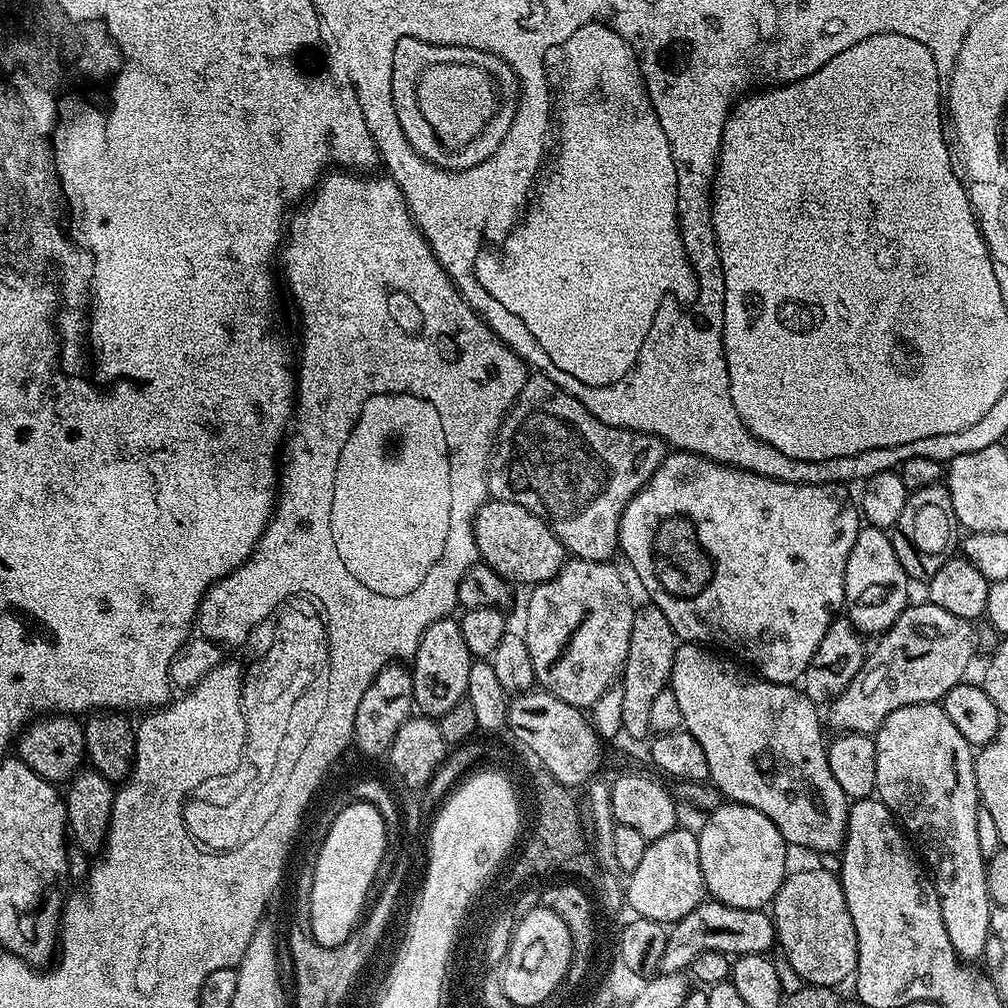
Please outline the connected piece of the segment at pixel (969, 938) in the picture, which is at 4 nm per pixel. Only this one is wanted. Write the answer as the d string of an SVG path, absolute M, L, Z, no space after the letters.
M936 702L911 704L894 710L894 714L890 714L874 733L874 739L875 795L893 813L896 823L910 837L923 863L930 869L930 879L938 894L950 946L961 961L979 961L986 950L986 938L990 935L990 914L994 903L988 896L986 857L982 850L978 850L978 810L982 805L974 774L973 745L958 734L958 726L950 722L943 707Z

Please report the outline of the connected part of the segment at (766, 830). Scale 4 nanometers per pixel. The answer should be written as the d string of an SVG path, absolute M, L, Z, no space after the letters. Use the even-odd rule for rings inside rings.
M735 802L721 803L719 808L707 813L705 820L708 821L698 828L698 858L702 866L702 878L707 895L713 900L720 900L726 906L735 908L763 909L771 905L790 868L788 865L790 845L782 838L778 826L774 826L774 822L766 818L766 814Z

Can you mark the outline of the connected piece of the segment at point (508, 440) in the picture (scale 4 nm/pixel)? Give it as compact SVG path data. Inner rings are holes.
M532 374L500 423L492 459L488 461L488 494L494 500L526 506L526 510L540 516L575 559L611 561L620 546L618 530L626 506L648 485L669 452L669 445L662 437L604 424L551 378Z

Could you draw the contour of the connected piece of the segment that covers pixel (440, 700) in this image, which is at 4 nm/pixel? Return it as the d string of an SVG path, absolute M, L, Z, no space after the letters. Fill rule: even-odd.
M452 618L434 622L420 636L410 671L412 673L412 701L415 709L429 718L441 718L467 695L470 666L474 657L469 654L460 623Z

